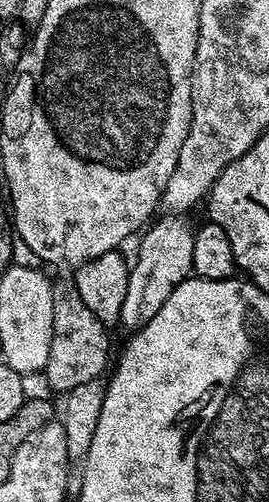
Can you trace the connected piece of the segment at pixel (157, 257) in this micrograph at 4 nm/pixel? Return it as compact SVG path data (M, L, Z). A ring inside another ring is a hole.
M162 217L151 222L141 232L142 240L138 243L138 256L133 257L128 277L128 289L124 298L123 308L120 309L118 323L121 326L137 329L143 327L156 313L160 313L160 305L168 301L170 292L182 284L184 272L182 263L192 257L194 231L182 217Z

